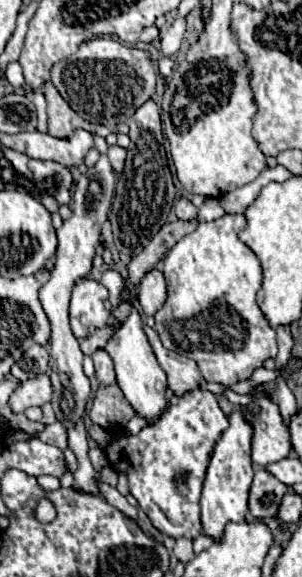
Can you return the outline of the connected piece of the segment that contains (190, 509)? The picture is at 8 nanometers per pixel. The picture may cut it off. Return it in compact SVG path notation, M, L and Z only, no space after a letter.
M195 389L175 397L169 409L157 421L145 425L137 435L93 423L89 427L89 437L105 451L109 465L127 475L131 495L161 533L175 539L195 539L201 533L199 497L207 463L215 443L227 427L229 421L217 405L217 397L209 391Z

